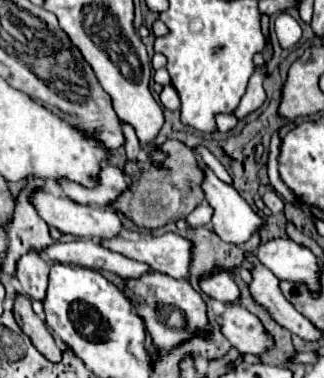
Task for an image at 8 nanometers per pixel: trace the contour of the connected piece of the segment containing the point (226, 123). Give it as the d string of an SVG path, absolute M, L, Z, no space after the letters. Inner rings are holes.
M222 114L222 116L216 116L217 128L220 132L227 133L231 131L238 123L238 118L234 114Z

